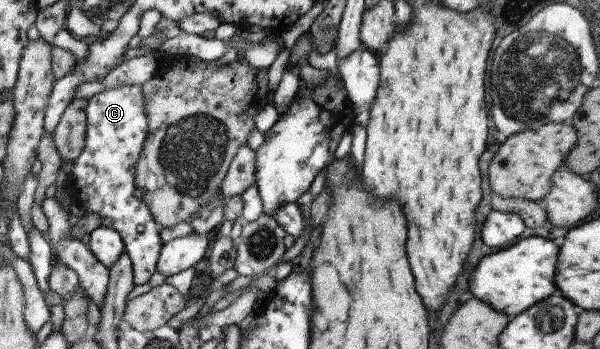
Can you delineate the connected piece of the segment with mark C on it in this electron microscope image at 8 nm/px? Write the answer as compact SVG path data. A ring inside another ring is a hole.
M139 85L109 89L92 97L87 104L85 147L73 162L68 176L73 180L73 196L87 210L100 214L101 224L113 227L123 237L125 249L134 264L137 286L147 284L158 270L158 260L164 247L152 210L143 199L135 198L137 163L141 160L150 131L146 104L143 88Z

